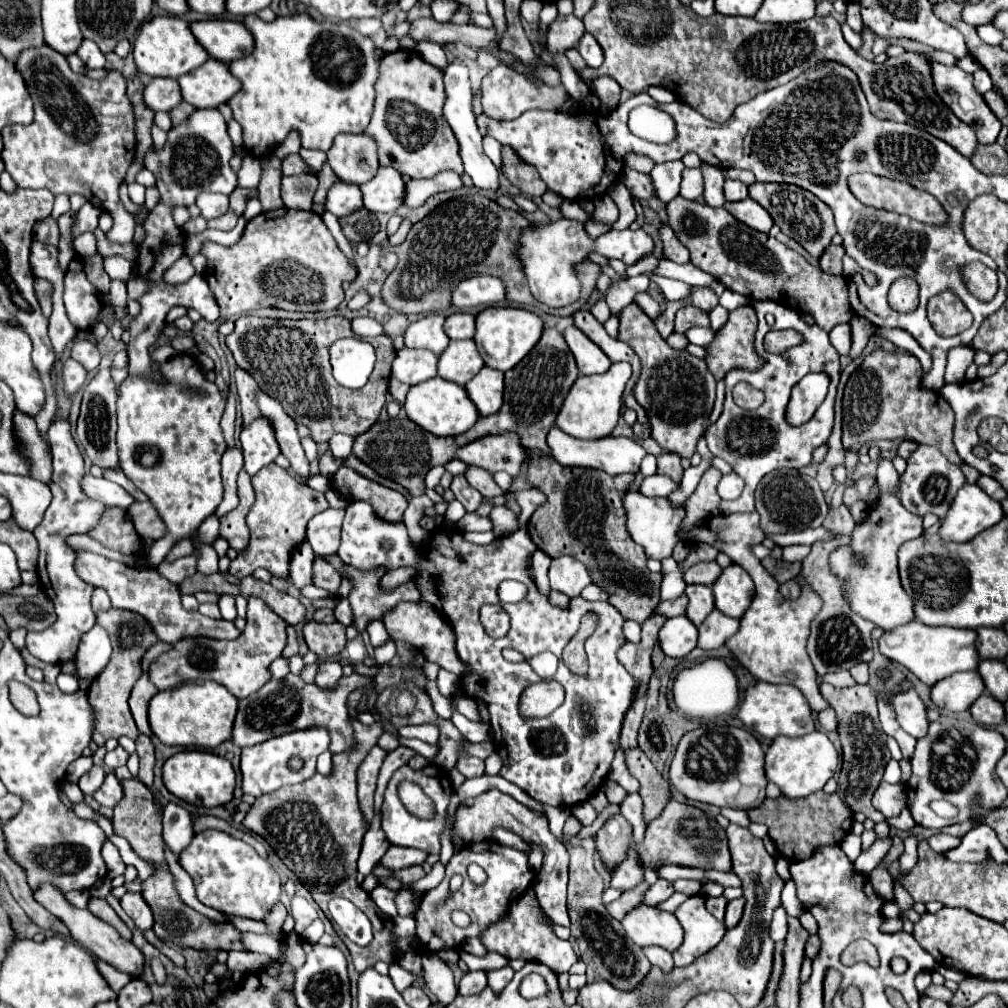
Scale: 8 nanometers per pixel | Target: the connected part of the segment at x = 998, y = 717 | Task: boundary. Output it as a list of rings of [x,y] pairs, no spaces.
[[[983,693],[973,705],[971,705],[971,715],[977,723],[981,725],[987,725],[987,727],[993,727],[997,723],[1003,721],[1005,717],[1005,709],[1003,709],[1003,703],[997,701],[995,697],[991,697],[989,693]]]

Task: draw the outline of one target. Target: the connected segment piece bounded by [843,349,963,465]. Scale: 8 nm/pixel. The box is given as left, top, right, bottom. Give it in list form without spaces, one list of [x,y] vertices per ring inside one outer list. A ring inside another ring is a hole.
[[[873,351],[851,375],[843,397],[843,445],[851,449],[879,439],[909,439],[935,445],[951,463],[963,465],[953,445],[955,415],[943,397],[921,389],[921,363],[911,353]],[[941,439],[941,441],[939,441]]]

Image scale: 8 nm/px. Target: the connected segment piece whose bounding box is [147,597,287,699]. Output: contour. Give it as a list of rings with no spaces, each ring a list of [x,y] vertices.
[[[249,597],[247,599],[247,625],[241,631],[241,635],[233,641],[217,641],[207,637],[185,637],[167,653],[161,653],[151,665],[149,665],[149,679],[155,683],[159,691],[167,687],[177,687],[185,681],[197,681],[197,679],[213,679],[223,683],[237,699],[245,699],[251,693],[257,693],[269,679],[271,671],[269,665],[281,657],[281,651],[287,643],[287,625],[285,621],[275,615],[263,599]]]

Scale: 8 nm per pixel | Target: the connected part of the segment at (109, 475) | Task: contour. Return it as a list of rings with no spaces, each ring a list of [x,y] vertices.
[[[115,467],[115,469],[103,469],[103,477],[109,479],[109,481],[115,481],[115,483],[121,485],[123,489],[127,489],[137,501],[147,501],[147,495],[143,495],[143,493],[133,485],[133,481],[125,477],[125,473],[121,471],[121,467]]]

